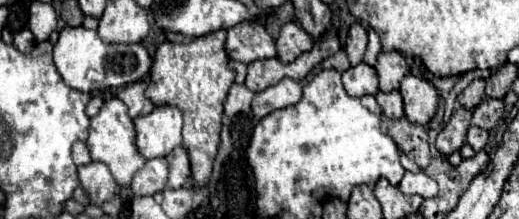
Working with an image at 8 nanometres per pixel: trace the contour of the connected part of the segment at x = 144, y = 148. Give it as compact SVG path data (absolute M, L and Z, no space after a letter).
M158 105L152 113L136 117L136 145L146 159L166 157L182 143L182 113L174 105Z

